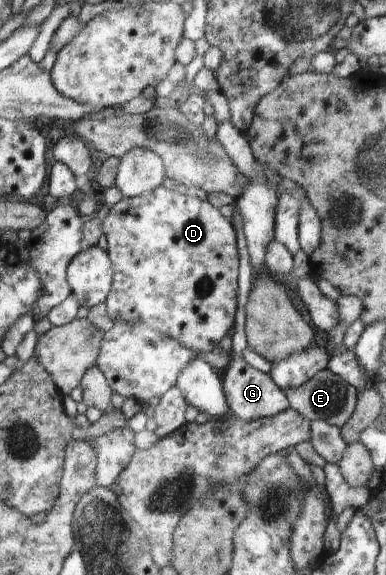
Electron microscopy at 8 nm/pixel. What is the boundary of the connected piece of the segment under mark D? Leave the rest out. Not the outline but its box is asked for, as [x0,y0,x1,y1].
[101,185,239,356]

